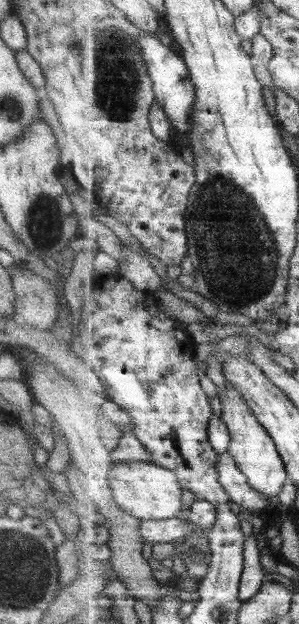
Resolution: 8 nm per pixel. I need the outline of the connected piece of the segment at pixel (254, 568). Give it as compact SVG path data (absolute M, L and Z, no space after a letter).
M257 531L247 536L243 555L245 556L245 567L239 586L240 600L247 602L260 593L264 580L264 570L260 565L260 550L256 546Z

